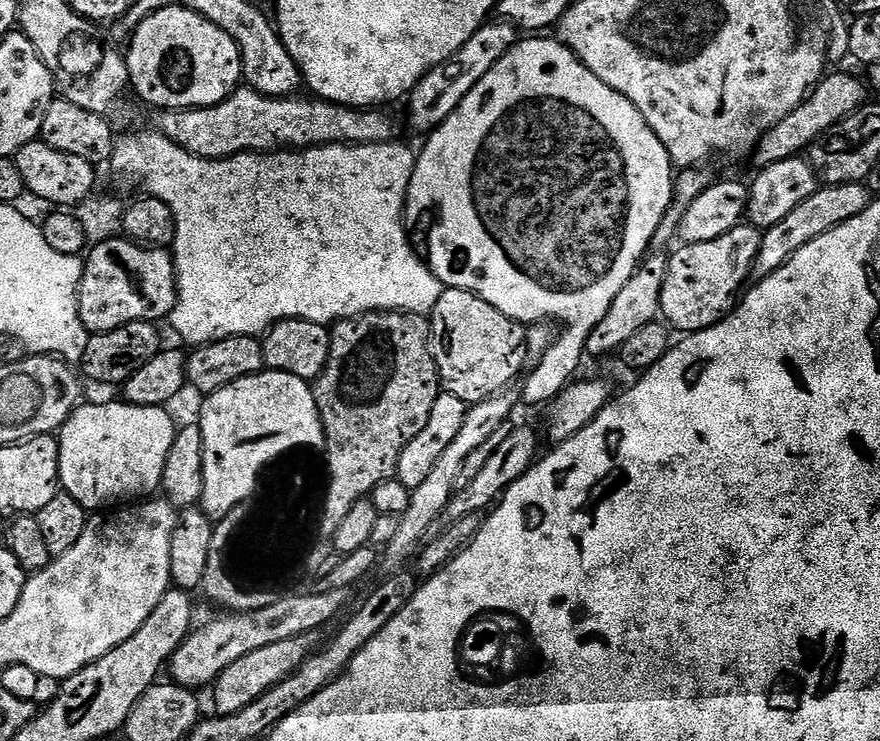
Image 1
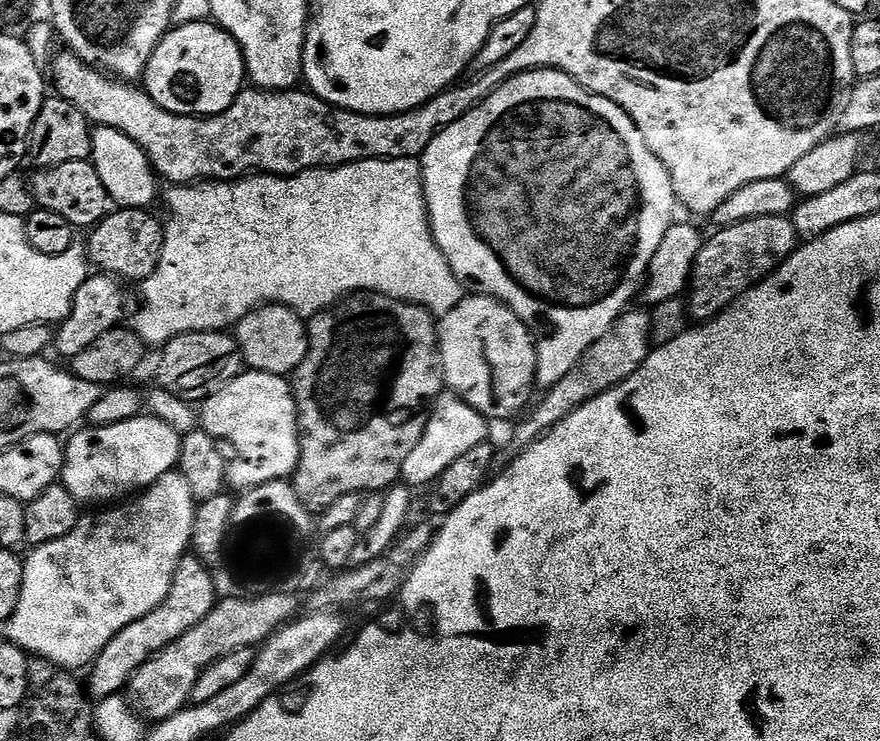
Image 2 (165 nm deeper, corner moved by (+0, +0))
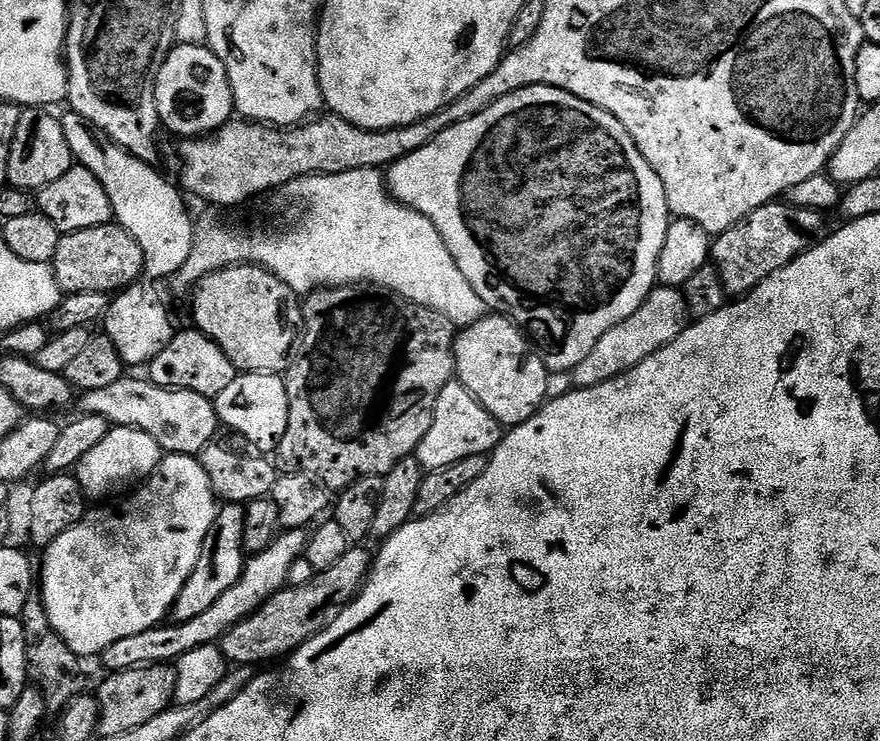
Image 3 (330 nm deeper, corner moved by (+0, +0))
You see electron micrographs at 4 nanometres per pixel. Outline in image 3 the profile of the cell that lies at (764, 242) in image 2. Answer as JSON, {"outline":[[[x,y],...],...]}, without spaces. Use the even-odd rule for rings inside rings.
{"outline":[[[773,202],[754,210],[742,222],[715,237],[710,244],[710,260],[715,264],[729,297],[753,292],[774,270],[782,270],[794,258],[820,243],[830,231],[825,213],[806,210],[787,202]]]}

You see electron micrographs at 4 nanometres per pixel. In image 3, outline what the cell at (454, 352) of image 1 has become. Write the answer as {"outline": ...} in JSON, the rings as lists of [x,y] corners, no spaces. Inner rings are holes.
{"outline":[[[486,314],[469,328],[459,329],[454,354],[455,379],[460,380],[502,426],[526,422],[548,400],[546,382],[550,373],[547,366],[520,331],[520,326],[503,314]]]}

